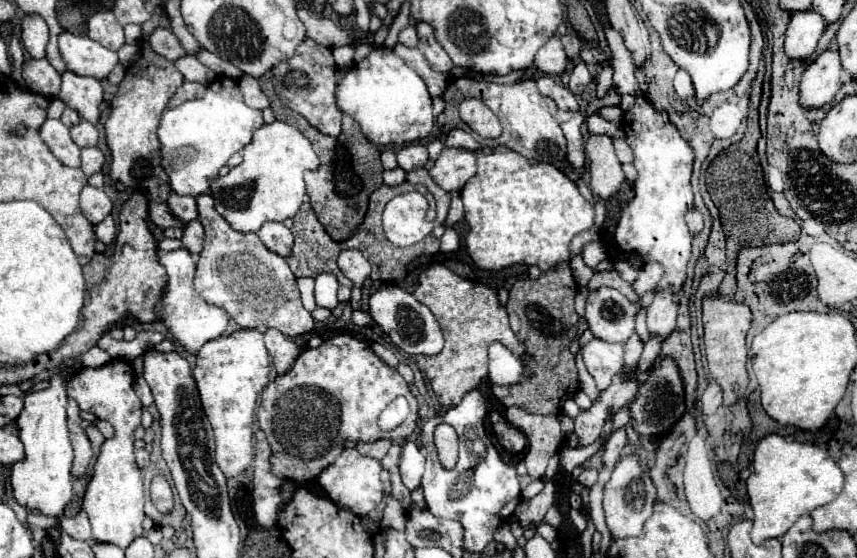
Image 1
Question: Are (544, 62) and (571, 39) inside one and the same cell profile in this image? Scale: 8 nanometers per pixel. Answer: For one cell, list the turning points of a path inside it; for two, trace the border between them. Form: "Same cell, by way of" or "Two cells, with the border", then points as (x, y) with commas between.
Two cells, with the border (560, 37), (560, 41), (562, 42), (563, 48), (565, 49), (565, 52), (567, 53), (567, 56), (570, 59)

